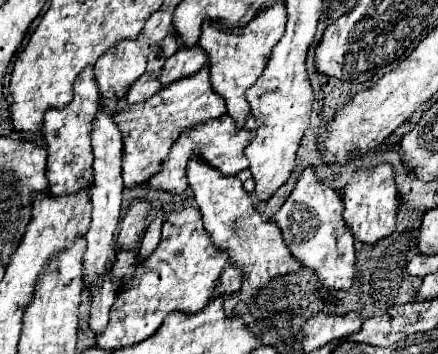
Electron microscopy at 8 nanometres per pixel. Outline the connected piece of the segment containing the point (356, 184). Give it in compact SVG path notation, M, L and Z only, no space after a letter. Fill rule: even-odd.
M379 163L371 169L355 171L343 189L343 203L345 203L343 219L351 227L357 241L375 245L381 237L391 235L395 231L395 207L399 205L399 191L395 183L393 165Z

